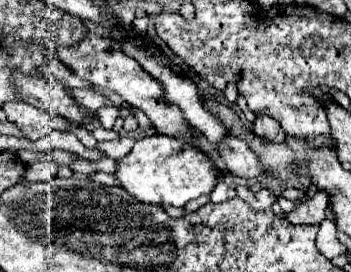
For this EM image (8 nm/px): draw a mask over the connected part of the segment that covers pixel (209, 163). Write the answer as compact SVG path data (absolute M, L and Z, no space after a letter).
M161 134L137 140L133 150L125 158L117 160L117 170L113 176L117 178L119 186L139 202L175 208L183 208L189 200L209 194L219 182L215 162L203 150Z

